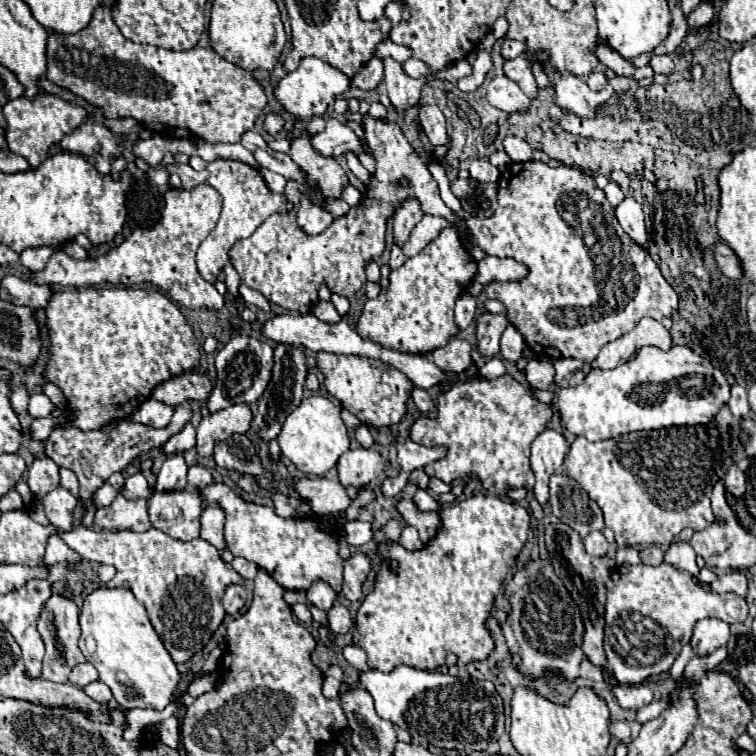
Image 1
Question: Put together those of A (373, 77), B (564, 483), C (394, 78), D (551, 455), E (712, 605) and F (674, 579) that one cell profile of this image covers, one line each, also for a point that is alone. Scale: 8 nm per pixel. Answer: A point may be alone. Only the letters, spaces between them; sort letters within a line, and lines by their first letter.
A
B
C
D
E F

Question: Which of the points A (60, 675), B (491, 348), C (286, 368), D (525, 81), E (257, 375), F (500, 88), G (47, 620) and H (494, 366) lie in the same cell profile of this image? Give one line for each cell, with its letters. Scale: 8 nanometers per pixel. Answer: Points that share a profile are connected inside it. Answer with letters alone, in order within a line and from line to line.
A G
B
C
D
E
F
H

